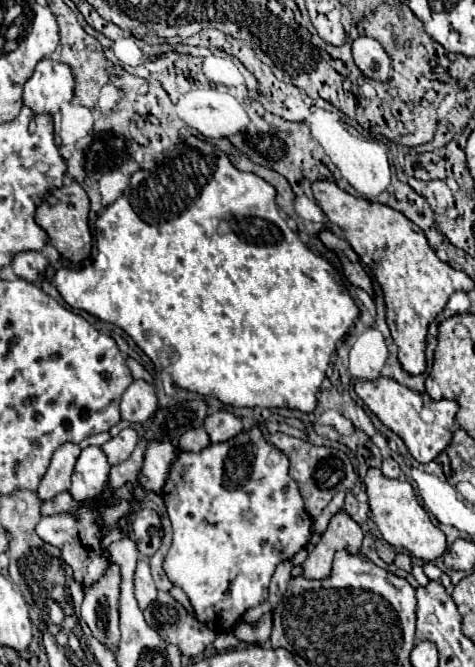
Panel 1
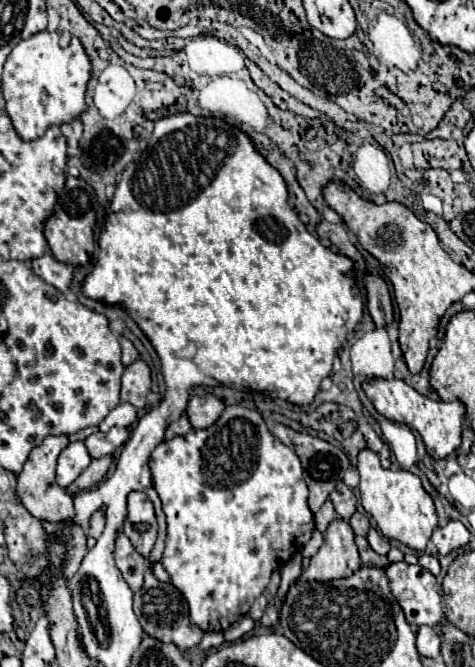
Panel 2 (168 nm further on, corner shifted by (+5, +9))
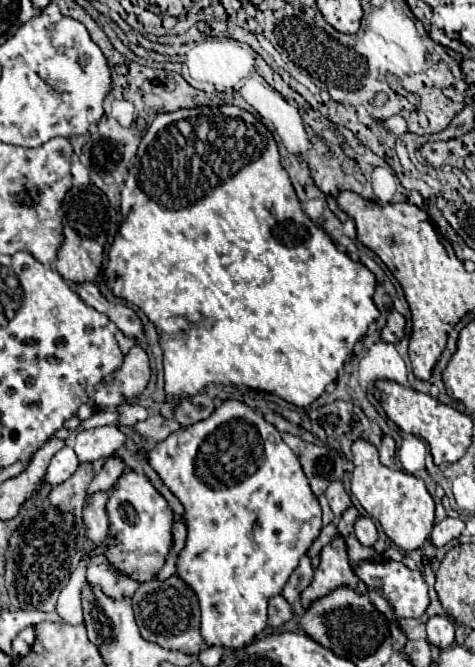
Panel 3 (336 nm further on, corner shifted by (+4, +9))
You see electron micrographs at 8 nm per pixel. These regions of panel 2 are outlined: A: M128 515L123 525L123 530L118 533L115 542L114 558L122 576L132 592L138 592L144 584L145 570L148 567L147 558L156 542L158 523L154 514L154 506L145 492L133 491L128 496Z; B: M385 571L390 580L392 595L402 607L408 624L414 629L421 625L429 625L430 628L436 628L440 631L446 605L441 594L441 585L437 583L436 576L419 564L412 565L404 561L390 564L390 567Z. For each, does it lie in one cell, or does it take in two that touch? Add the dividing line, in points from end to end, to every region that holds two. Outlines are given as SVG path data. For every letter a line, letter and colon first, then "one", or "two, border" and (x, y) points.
A: two, border (122, 530), (130, 543), (146, 558)
B: one

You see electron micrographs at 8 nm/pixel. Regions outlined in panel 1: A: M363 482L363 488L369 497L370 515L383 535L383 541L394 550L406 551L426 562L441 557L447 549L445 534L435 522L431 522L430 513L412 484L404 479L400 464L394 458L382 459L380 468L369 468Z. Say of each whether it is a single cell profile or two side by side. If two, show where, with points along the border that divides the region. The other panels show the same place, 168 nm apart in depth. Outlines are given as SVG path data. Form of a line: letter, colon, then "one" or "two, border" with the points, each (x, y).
A: two, border (380, 468), (380, 471), (386, 477), (403, 477)

